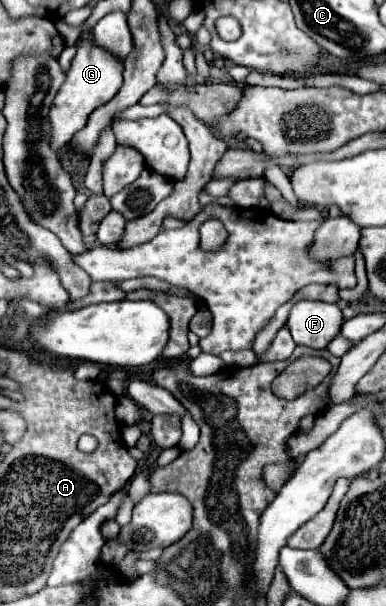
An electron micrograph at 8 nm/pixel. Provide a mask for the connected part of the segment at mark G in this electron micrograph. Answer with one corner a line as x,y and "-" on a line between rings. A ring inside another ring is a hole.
81,39
77,53
73,57
71,69
67,71
67,81
63,83
61,91
58,91
49,113
51,121
51,147
59,151
65,143
73,139
73,135
85,127
87,117
91,111
95,111
99,105
105,105
111,101
123,83
123,61
111,51
95,45
91,39

